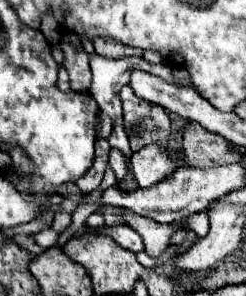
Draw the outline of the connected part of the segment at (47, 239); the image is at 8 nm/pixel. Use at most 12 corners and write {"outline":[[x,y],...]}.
{"outline":[[41,231],[33,235],[39,247],[49,249],[57,241],[57,233]]}

